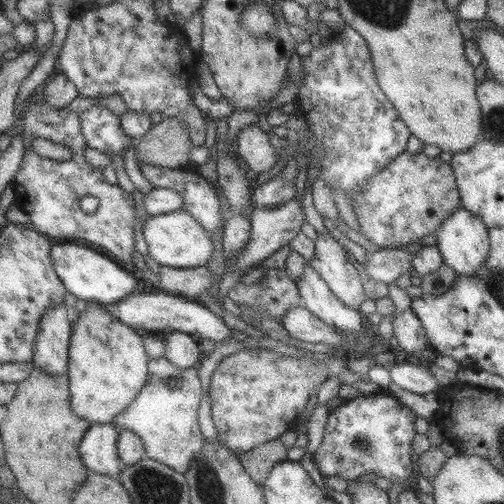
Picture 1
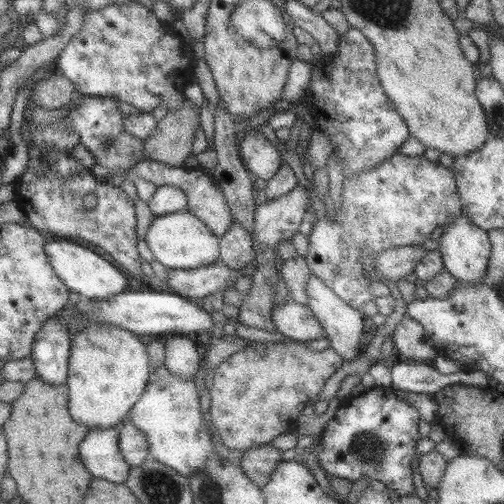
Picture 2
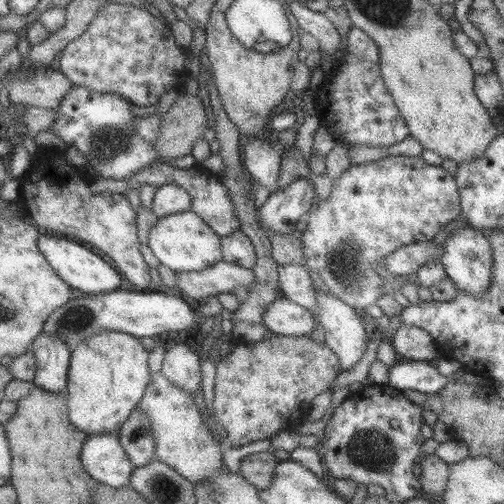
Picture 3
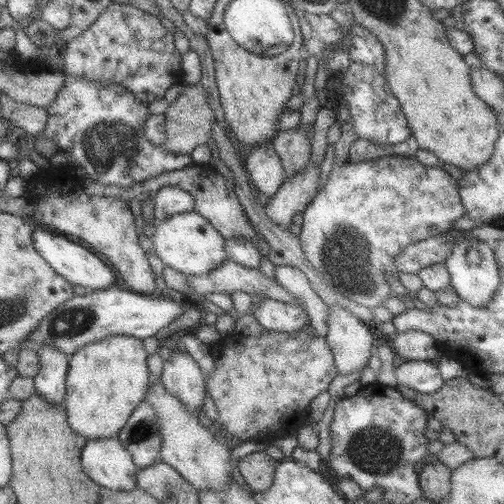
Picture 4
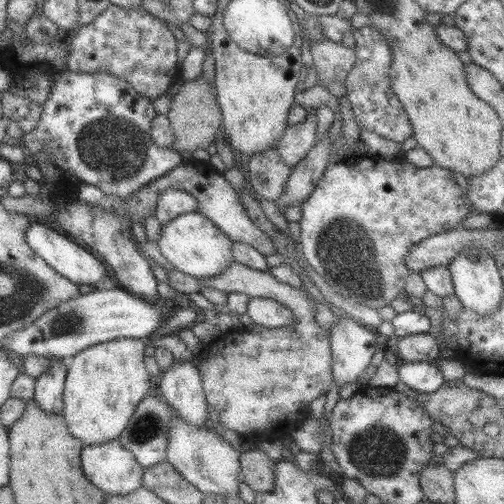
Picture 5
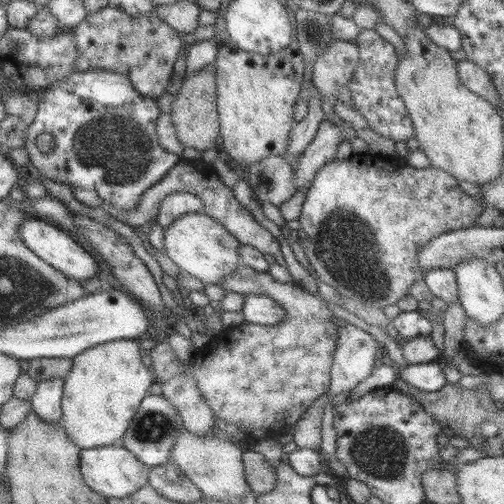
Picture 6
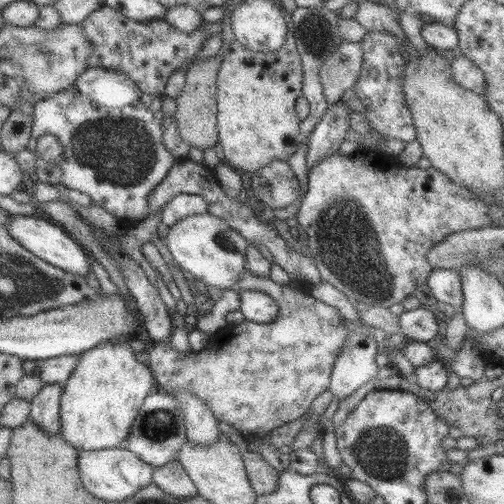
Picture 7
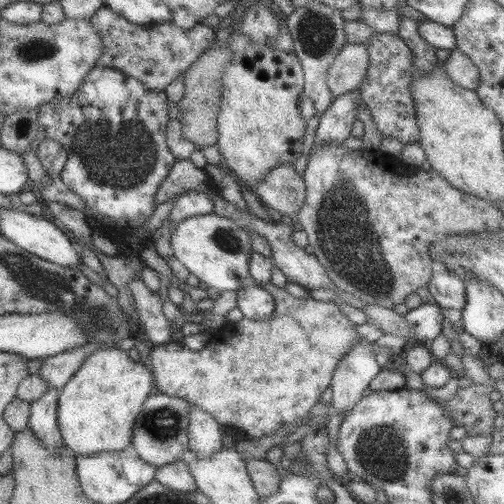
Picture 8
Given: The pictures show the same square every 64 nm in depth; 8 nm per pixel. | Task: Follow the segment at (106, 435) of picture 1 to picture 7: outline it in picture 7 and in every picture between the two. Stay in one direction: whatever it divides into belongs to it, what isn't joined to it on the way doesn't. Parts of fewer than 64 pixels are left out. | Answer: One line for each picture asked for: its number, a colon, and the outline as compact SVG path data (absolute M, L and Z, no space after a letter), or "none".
2: M119 426L89 428L79 444L79 458L91 476L115 484L123 484L131 468L119 452Z
3: M119 432L89 434L81 448L81 464L85 472L101 484L121 488L129 486L133 464L119 444Z
4: M113 436L87 440L81 448L81 466L83 472L101 488L115 492L135 488L139 466L133 464L133 456Z
5: M119 440L85 444L81 470L93 486L107 494L131 494L143 486L145 468L135 462L135 456Z
6: M107 444L101 448L85 448L85 450L81 450L79 458L81 458L79 466L81 466L85 484L93 492L103 494L105 498L127 498L129 494L147 486L151 468L145 466L143 462L139 462L137 456L133 452L129 452L127 448L123 448L121 444Z
7: M125 446L79 452L77 468L79 468L79 478L81 478L83 486L85 486L85 490L91 496L101 498L105 502L121 502L121 500L131 498L141 488L151 484L151 476L153 476L153 470L155 470L153 466L145 464L143 460L139 460L137 454L133 454Z

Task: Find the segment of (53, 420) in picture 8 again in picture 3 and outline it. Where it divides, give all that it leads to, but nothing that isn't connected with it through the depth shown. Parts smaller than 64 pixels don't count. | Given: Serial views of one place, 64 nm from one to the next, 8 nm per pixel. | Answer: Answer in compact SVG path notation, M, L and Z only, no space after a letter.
M45 330L33 340L29 346L35 358L35 384L49 390L49 392L61 392L67 390L67 372L69 372L69 360L71 352L63 340L59 340L55 334L45 334Z

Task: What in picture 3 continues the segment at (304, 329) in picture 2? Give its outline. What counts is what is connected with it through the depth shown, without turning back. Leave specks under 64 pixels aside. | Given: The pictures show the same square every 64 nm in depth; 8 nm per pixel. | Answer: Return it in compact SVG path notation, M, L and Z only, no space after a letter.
M285 298L273 300L263 314L263 328L275 336L309 338L317 326L319 324L311 312Z

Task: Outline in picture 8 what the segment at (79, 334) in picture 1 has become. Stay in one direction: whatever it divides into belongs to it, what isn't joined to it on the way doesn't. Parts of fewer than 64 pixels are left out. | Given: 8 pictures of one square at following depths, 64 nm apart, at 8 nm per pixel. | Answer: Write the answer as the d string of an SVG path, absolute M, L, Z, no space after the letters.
M99 346L59 390L57 422L63 444L73 450L75 456L125 450L131 444L135 418L151 392L155 392L155 378L147 364L133 362L127 352L119 348Z

